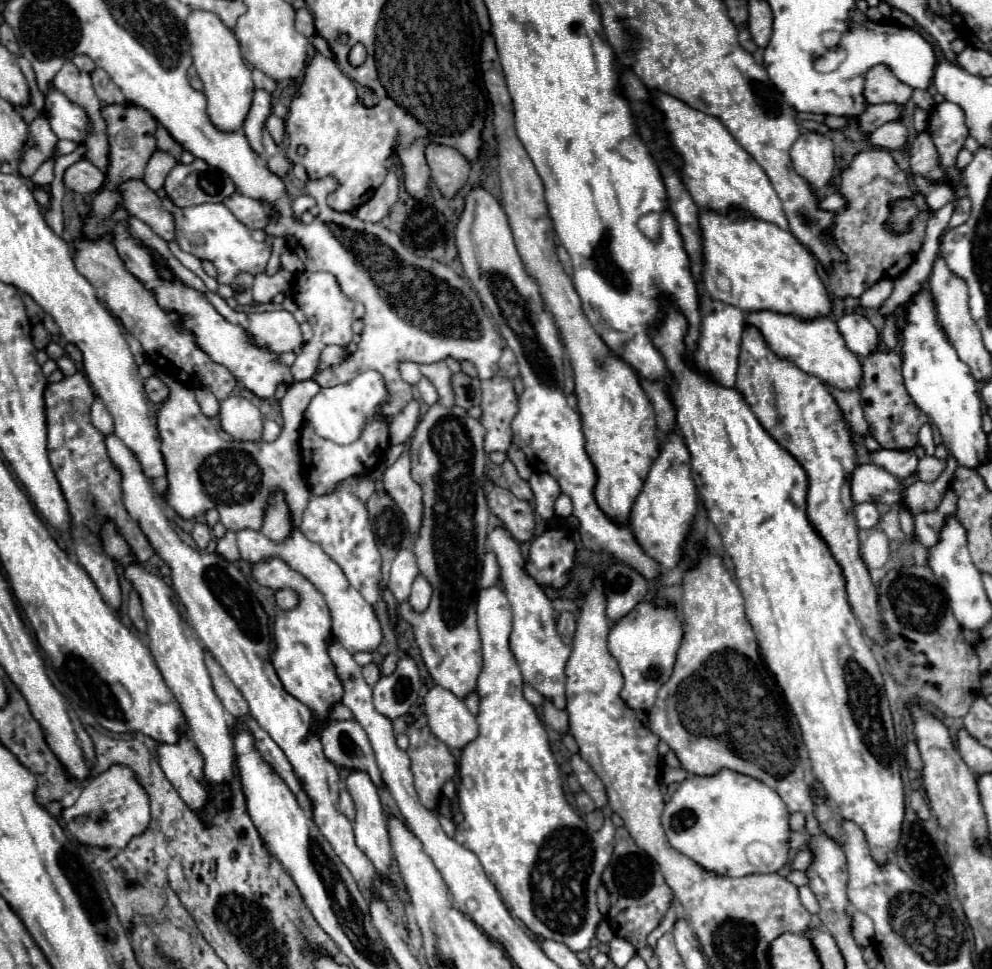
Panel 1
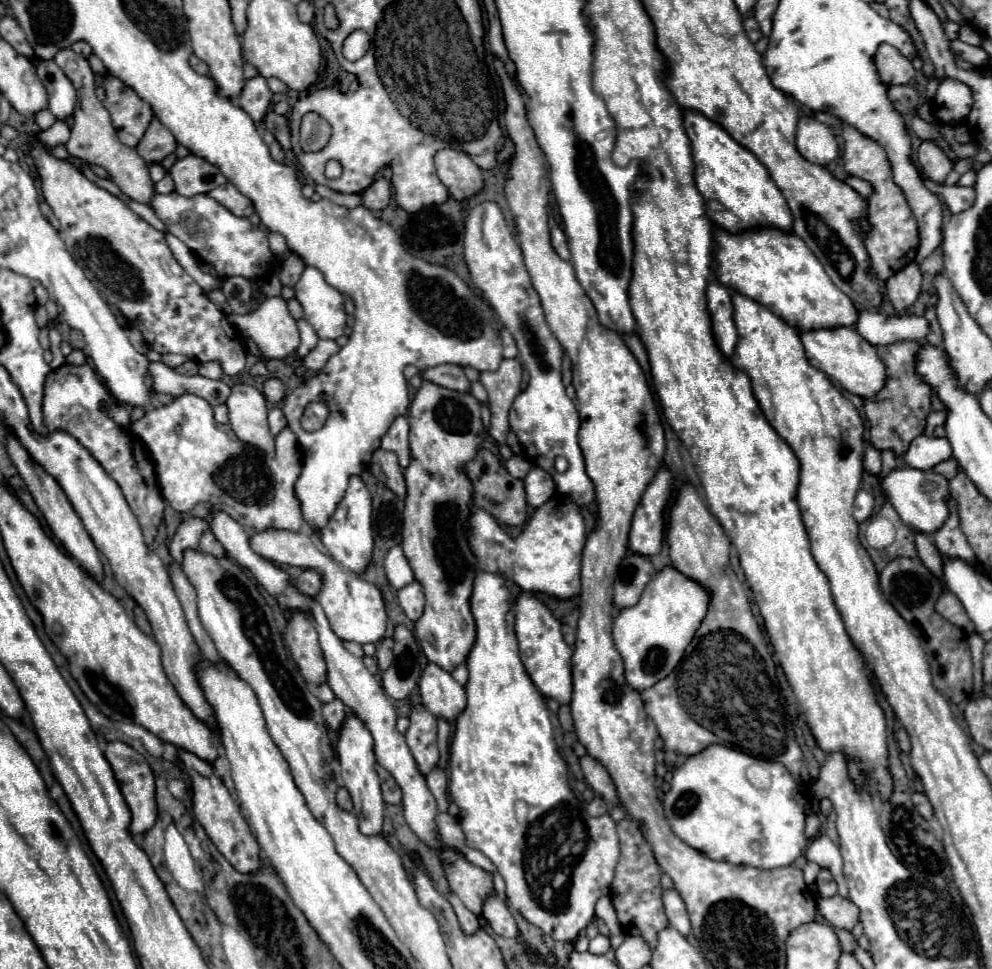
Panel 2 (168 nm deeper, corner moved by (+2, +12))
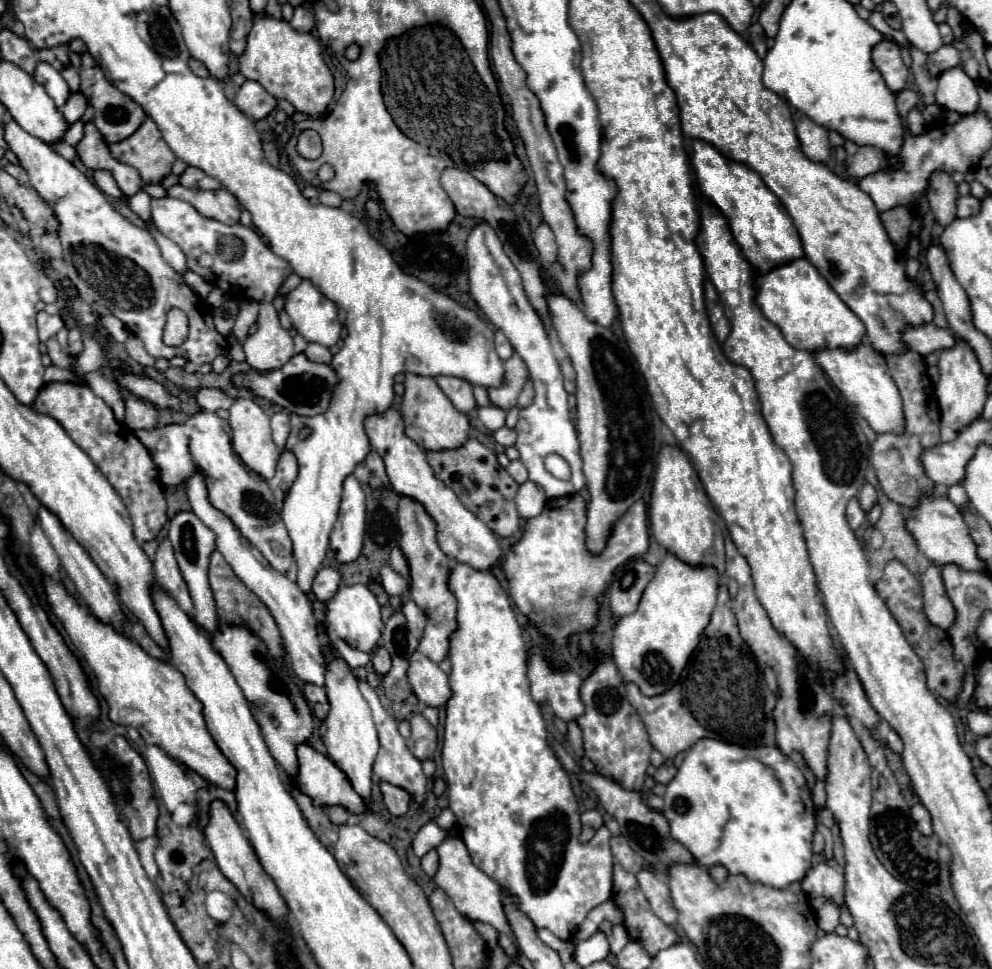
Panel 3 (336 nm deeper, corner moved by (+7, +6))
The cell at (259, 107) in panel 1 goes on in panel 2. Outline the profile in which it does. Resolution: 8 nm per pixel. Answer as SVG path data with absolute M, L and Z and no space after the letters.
M255 76L245 82L245 86L237 98L237 104L253 118L255 124L259 124L267 114L271 98L273 98L273 92L269 90L265 78Z

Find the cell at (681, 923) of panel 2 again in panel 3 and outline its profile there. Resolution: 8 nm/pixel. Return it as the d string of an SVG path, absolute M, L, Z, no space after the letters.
M650 870L638 872L638 882L640 882L640 888L642 888L642 892L646 894L650 906L652 906L652 912L654 912L662 922L666 922L668 926L676 926L678 912L676 912L676 908L674 908L674 904L672 904L668 884L666 884L662 878L658 878L656 874L652 874Z

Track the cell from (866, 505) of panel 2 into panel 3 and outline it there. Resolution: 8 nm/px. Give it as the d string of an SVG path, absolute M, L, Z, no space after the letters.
M852 498L852 500L848 502L846 518L848 518L848 524L850 524L850 528L852 528L852 530L856 530L856 528L866 520L866 512L860 508L858 498Z

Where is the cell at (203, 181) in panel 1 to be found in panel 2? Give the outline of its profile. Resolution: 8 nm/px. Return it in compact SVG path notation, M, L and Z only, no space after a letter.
M185 156L183 160L177 160L169 172L175 180L175 192L181 196L195 196L205 194L217 184L225 184L227 178L221 174L221 170L207 160L201 160L199 156Z

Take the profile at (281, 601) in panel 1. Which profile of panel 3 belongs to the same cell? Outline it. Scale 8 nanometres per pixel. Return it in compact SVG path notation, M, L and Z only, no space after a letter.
M320 568L314 582L312 582L312 592L318 602L328 602L334 592L338 590L340 584L340 572L334 568Z

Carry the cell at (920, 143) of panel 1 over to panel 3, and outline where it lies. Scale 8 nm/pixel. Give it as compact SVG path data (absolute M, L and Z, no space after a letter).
M936 170L928 180L926 198L930 202L930 210L934 212L940 226L948 226L956 218L956 182L950 174Z

